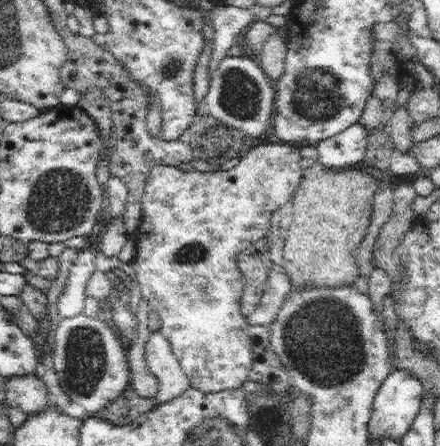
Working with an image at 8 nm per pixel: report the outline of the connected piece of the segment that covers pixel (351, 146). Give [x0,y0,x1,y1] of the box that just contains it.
[318,121,370,169]

